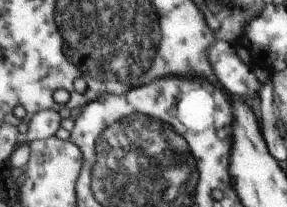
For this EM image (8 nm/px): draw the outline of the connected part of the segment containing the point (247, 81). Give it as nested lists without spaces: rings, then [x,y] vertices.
[[[220,39],[213,43],[207,51],[207,57],[215,75],[230,94],[245,96],[249,101],[257,96],[260,82],[252,73],[251,64],[244,64],[238,58],[231,42]]]

